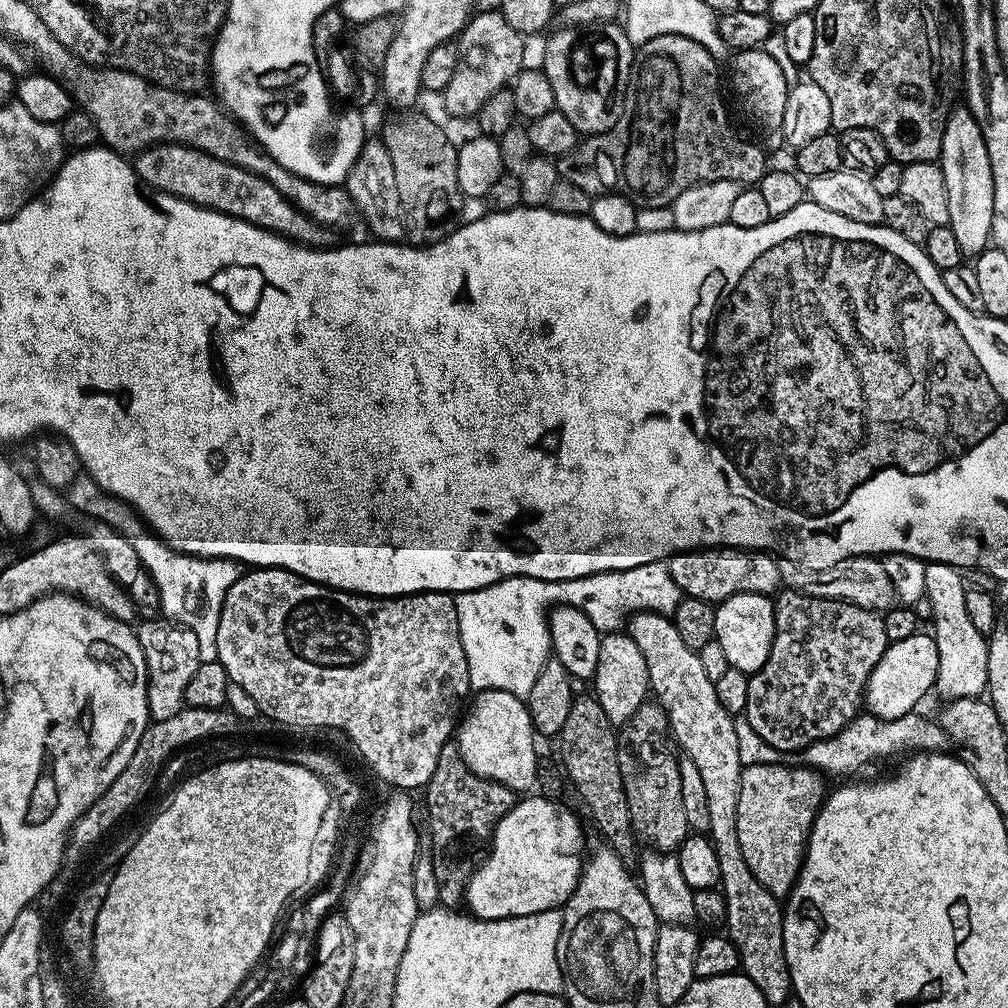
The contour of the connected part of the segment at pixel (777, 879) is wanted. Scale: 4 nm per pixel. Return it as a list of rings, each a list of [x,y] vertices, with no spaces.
[[[787,763],[741,767],[738,790],[738,846],[742,846],[742,858],[746,858],[746,866],[750,866],[754,878],[758,878],[758,882],[762,882],[762,886],[777,898],[787,897],[796,884],[796,875],[804,865],[808,835],[812,833],[816,813],[824,804],[826,795],[825,777],[817,769],[790,767]]]

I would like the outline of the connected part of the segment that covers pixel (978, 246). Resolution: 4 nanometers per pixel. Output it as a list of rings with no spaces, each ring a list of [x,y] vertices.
[[[967,106],[953,107],[948,114],[948,121],[942,134],[942,150],[939,166],[942,178],[946,182],[946,203],[950,205],[950,218],[947,228],[954,230],[954,239],[958,242],[958,250],[962,250],[965,258],[975,258],[989,247],[994,222],[994,170],[990,170],[990,154],[986,154],[986,142],[982,138],[982,130],[978,130],[978,122],[973,118]]]

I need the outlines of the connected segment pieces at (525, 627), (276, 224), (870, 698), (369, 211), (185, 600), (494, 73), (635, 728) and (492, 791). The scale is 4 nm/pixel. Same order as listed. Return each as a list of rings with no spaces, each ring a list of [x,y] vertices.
[[[662,560],[646,562],[630,570],[617,572],[596,572],[593,576],[583,576],[573,580],[539,580],[529,576],[509,576],[485,588],[473,592],[461,592],[456,596],[458,626],[462,638],[462,650],[466,650],[468,663],[468,687],[476,692],[486,690],[506,690],[510,694],[527,698],[534,678],[551,655],[551,636],[548,628],[548,607],[568,604],[580,608],[596,624],[601,634],[615,632],[625,623],[626,617],[634,612],[662,612],[672,614],[682,599],[680,587],[670,578],[667,563]]]
[[[153,144],[151,148],[135,153],[134,167],[141,181],[157,192],[169,192],[171,196],[188,200],[199,208],[212,208],[215,212],[225,212],[227,216],[237,216],[240,220],[250,222],[259,228],[265,228],[267,232],[274,232],[277,236],[284,236],[298,244],[328,246],[333,243],[333,233],[329,229],[320,227],[306,213],[300,212],[295,204],[291,204],[278,190],[274,190],[274,186],[270,186],[266,178],[250,170],[242,170],[242,166],[222,162],[202,150],[194,150],[185,144]]]
[[[918,630],[910,638],[902,638],[902,642],[889,644],[882,654],[864,688],[864,704],[869,713],[880,719],[902,718],[917,707],[915,704],[927,692],[933,691],[938,674],[938,646],[935,639],[925,632]]]
[[[365,139],[362,150],[350,170],[346,187],[354,202],[359,219],[380,242],[400,242],[405,239],[402,202],[398,202],[398,186],[394,183],[394,165],[390,163],[390,150],[383,139]]]
[[[155,532],[131,533],[134,551],[140,559],[141,569],[152,575],[152,584],[160,595],[160,608],[167,619],[183,628],[194,630],[198,637],[198,654],[201,661],[216,659],[216,635],[218,618],[222,614],[222,602],[226,602],[226,590],[238,582],[242,568],[237,561],[210,558],[209,556],[188,556],[185,552],[175,552],[165,540]]]
[[[477,11],[458,37],[460,61],[458,70],[454,70],[454,78],[450,78],[450,86],[446,86],[442,93],[445,110],[452,116],[475,117],[482,110],[486,98],[499,88],[511,85],[521,68],[525,67],[524,44],[525,37],[506,22],[500,11]]]
[[[655,702],[638,706],[634,718],[619,725],[616,740],[618,768],[636,836],[652,847],[649,849],[660,854],[679,849],[680,843],[690,835],[690,829],[682,807],[680,761],[668,727],[666,710]]]
[[[455,742],[442,746],[427,792],[428,822],[432,826],[430,851],[434,878],[438,878],[440,904],[456,906],[464,900],[464,890],[491,845],[496,823],[515,806],[518,796],[511,788],[474,774],[474,770],[462,762]]]

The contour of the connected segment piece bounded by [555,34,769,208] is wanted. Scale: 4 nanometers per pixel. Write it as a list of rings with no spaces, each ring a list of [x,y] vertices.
[[[662,34],[661,37],[651,38],[644,45],[637,47],[634,52],[632,69],[628,75],[628,87],[624,89],[622,107],[619,109],[616,121],[605,132],[592,134],[581,139],[572,151],[564,153],[555,161],[556,168],[560,171],[557,172],[559,179],[574,182],[574,186],[582,186],[582,190],[591,192],[593,197],[605,194],[627,196],[640,208],[667,208],[676,201],[678,194],[682,194],[682,190],[690,190],[690,186],[705,184],[711,180],[733,180],[735,184],[741,186],[759,185],[760,179],[769,167],[768,160],[758,145],[751,144],[748,140],[740,140],[739,134],[732,129],[732,124],[728,121],[728,108],[724,105],[723,94],[720,93],[720,68],[721,65],[718,61],[703,46],[678,34]]]

